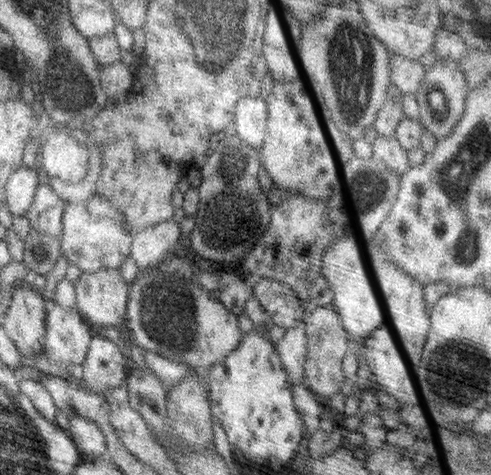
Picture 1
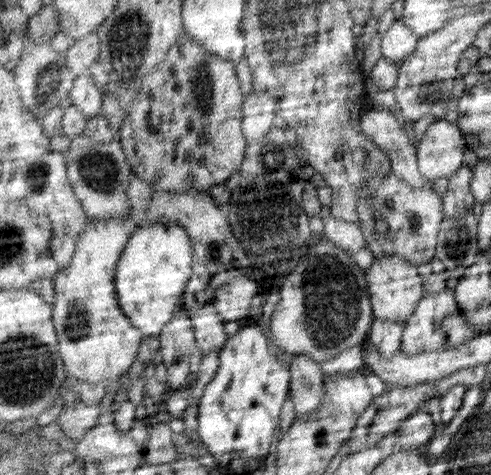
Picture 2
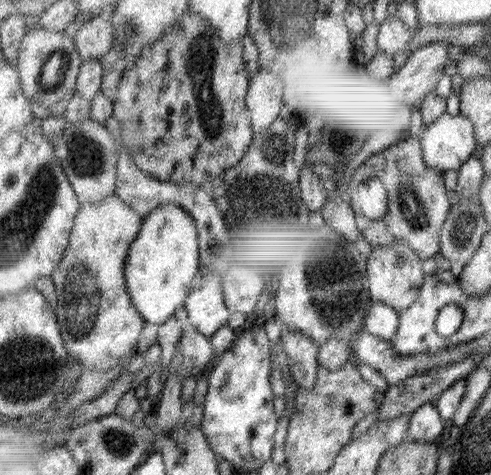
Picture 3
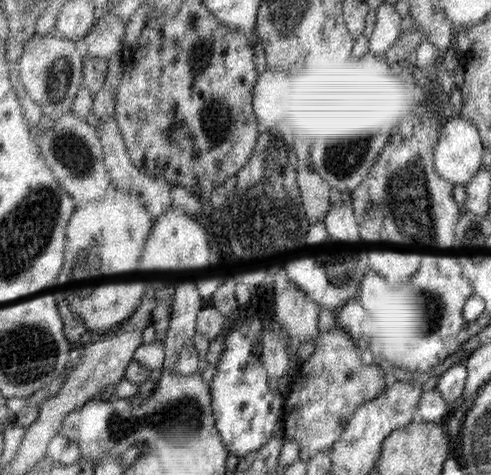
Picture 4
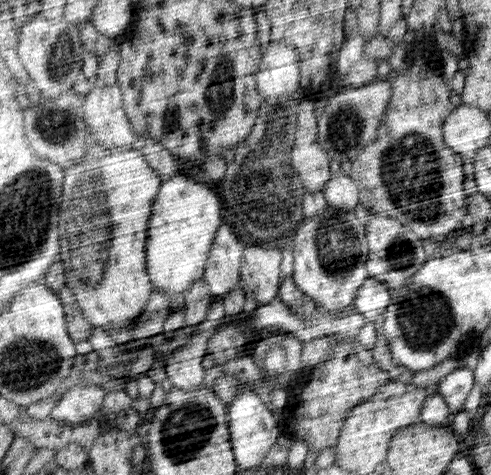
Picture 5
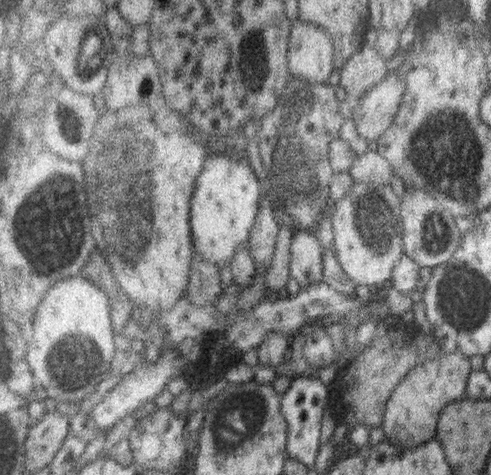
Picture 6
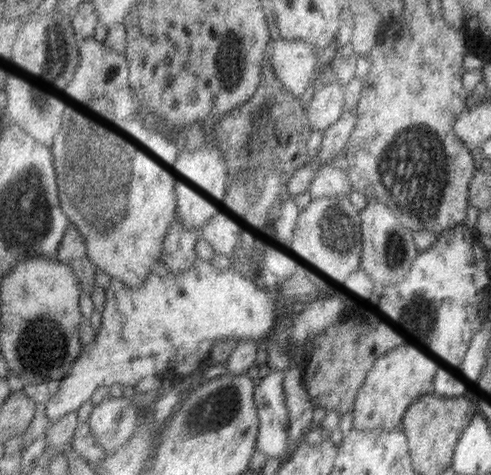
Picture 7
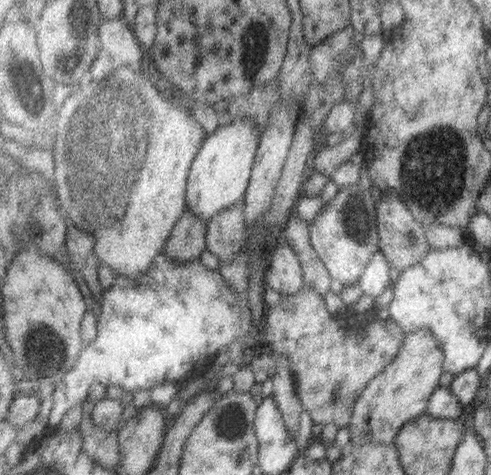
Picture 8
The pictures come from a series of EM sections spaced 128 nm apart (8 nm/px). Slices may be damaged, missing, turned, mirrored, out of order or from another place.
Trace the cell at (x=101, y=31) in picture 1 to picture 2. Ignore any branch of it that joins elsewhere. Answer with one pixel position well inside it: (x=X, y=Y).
(x=428, y=7)

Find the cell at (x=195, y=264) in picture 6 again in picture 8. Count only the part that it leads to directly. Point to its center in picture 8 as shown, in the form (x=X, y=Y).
(x=187, y=243)

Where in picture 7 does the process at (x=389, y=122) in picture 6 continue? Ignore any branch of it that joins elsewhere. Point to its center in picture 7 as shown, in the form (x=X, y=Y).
(x=335, y=142)

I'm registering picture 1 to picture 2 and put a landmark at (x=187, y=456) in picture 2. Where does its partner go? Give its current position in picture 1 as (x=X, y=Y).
(x=307, y=455)

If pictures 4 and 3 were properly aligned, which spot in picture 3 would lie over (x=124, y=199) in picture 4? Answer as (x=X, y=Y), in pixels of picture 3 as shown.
(x=123, y=183)

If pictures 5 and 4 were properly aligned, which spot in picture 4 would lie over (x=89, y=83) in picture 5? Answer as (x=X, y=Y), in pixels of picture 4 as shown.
(x=90, y=97)

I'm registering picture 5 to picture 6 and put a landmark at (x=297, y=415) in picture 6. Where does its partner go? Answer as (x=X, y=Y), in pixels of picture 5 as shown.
(x=253, y=423)

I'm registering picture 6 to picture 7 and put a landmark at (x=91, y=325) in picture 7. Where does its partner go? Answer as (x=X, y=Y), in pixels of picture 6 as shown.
(x=126, y=333)

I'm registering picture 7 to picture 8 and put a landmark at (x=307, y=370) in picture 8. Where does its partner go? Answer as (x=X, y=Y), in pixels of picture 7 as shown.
(x=312, y=347)

